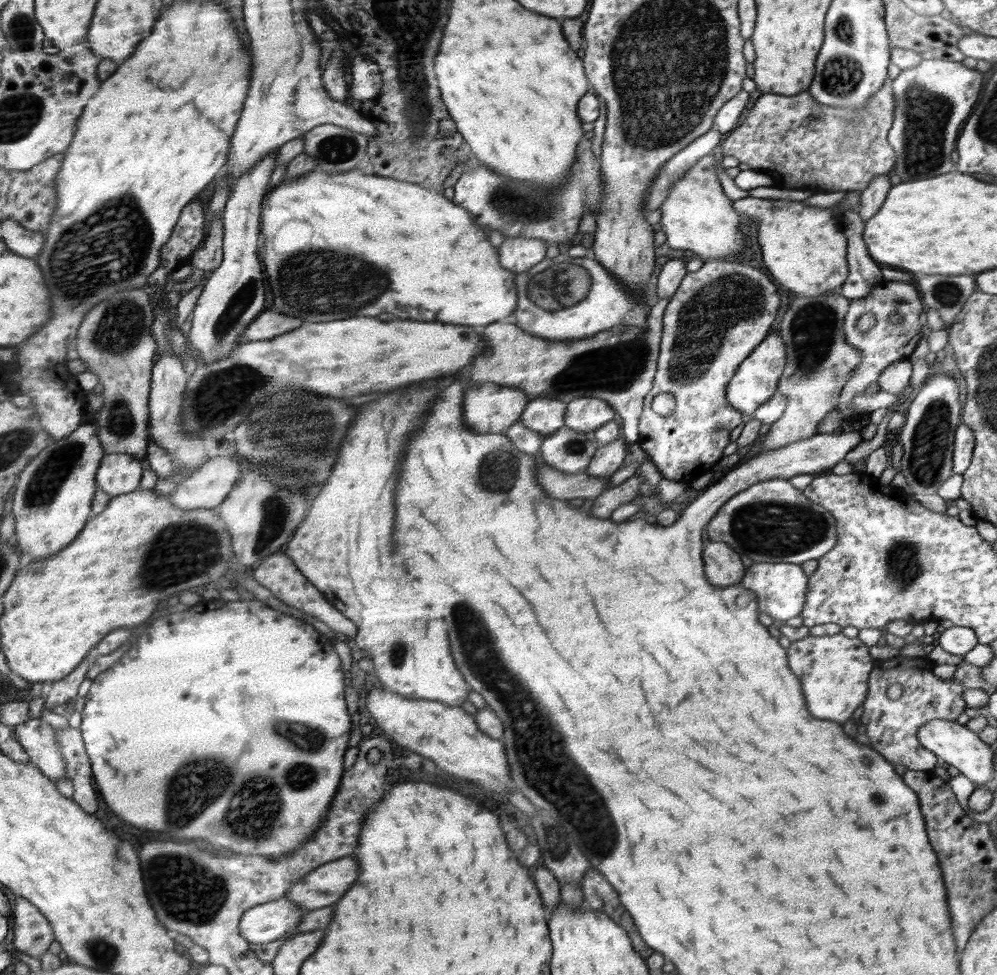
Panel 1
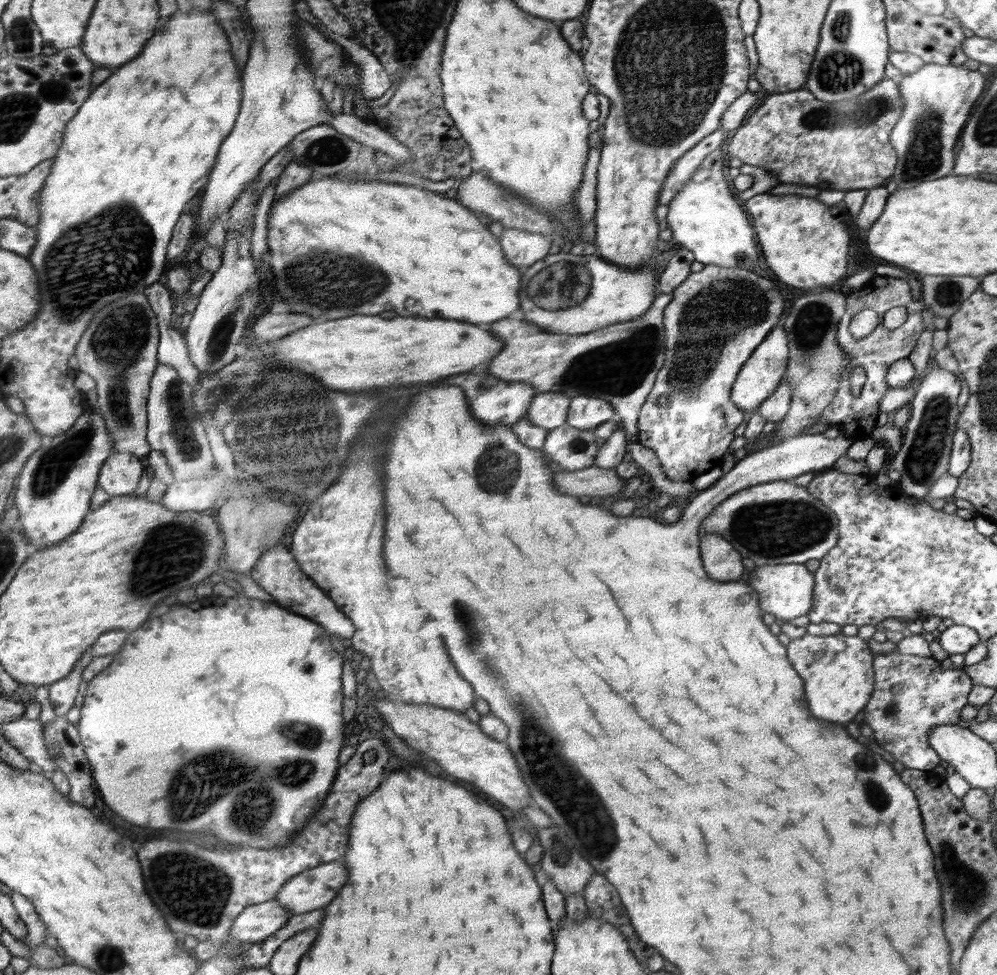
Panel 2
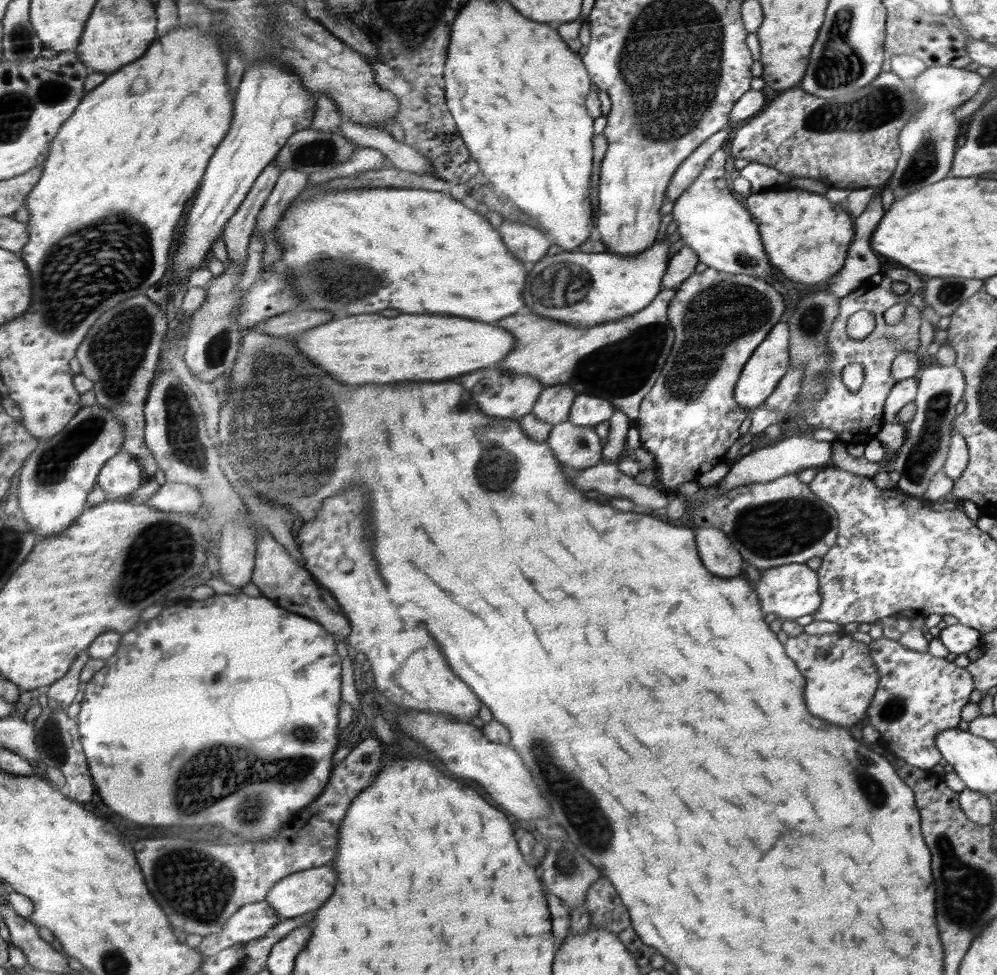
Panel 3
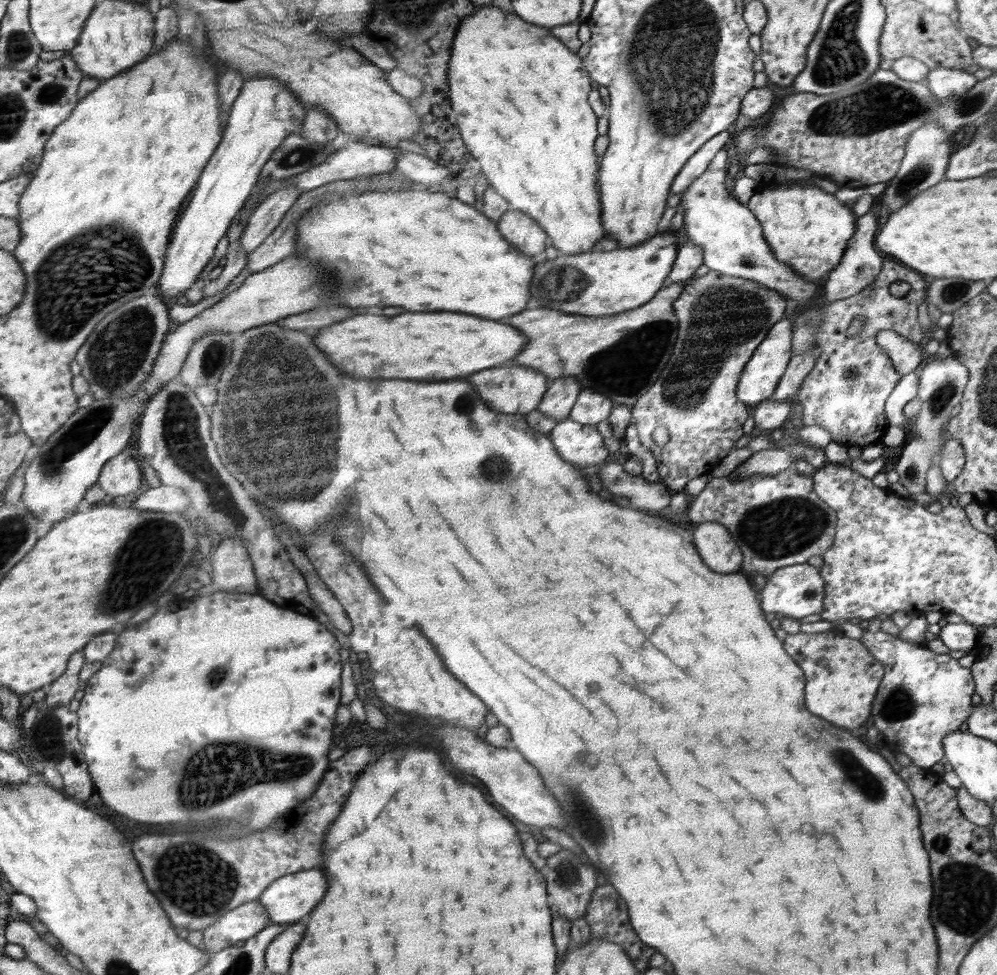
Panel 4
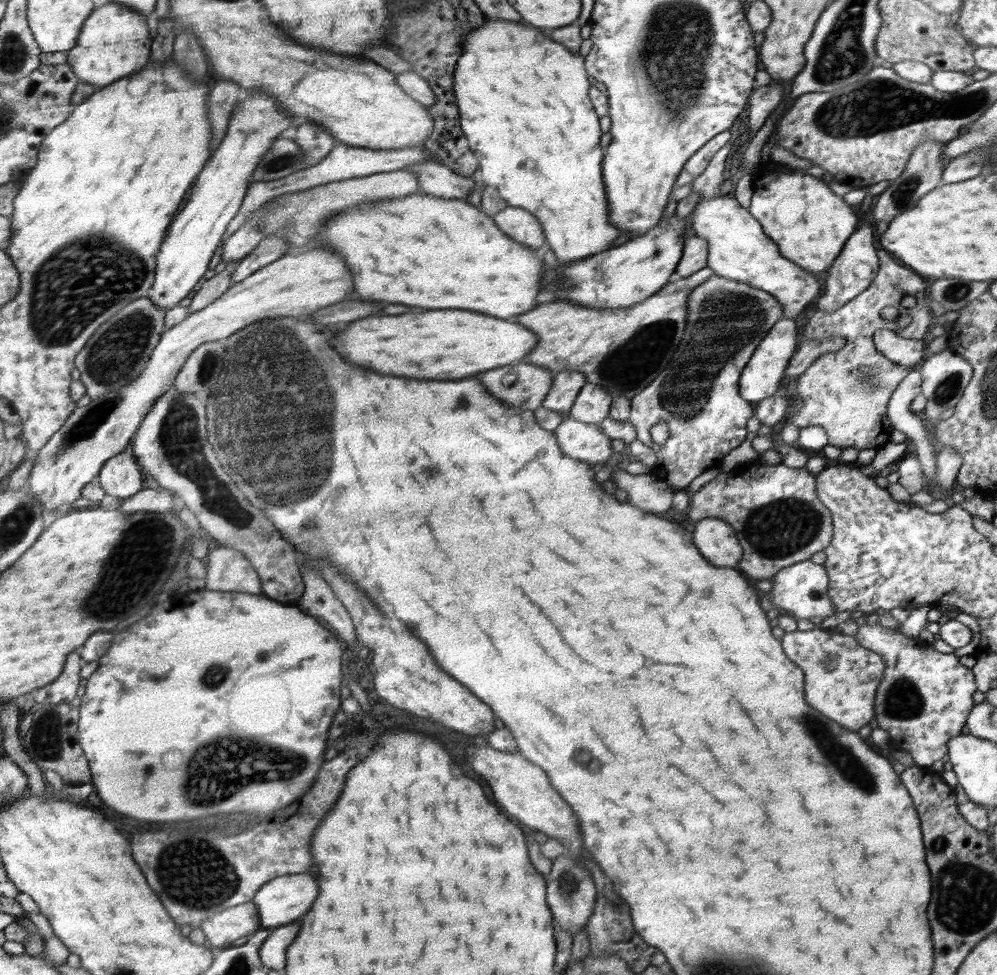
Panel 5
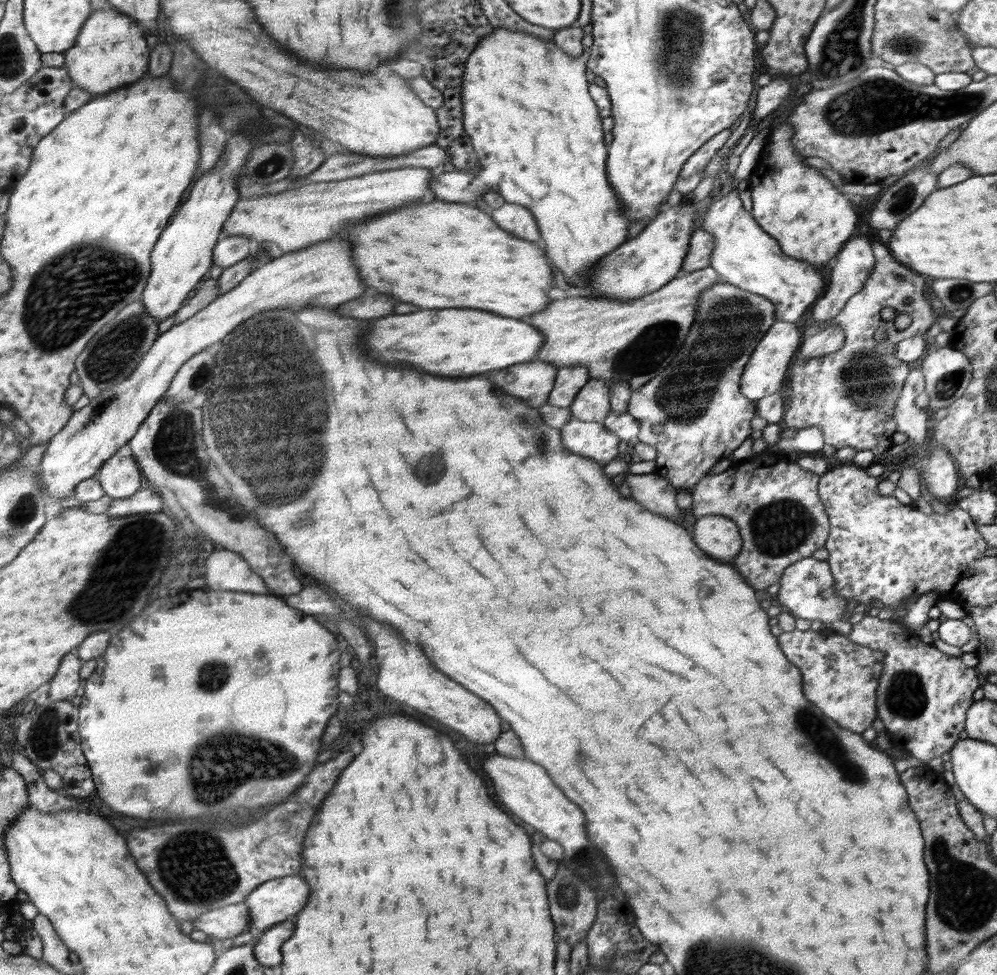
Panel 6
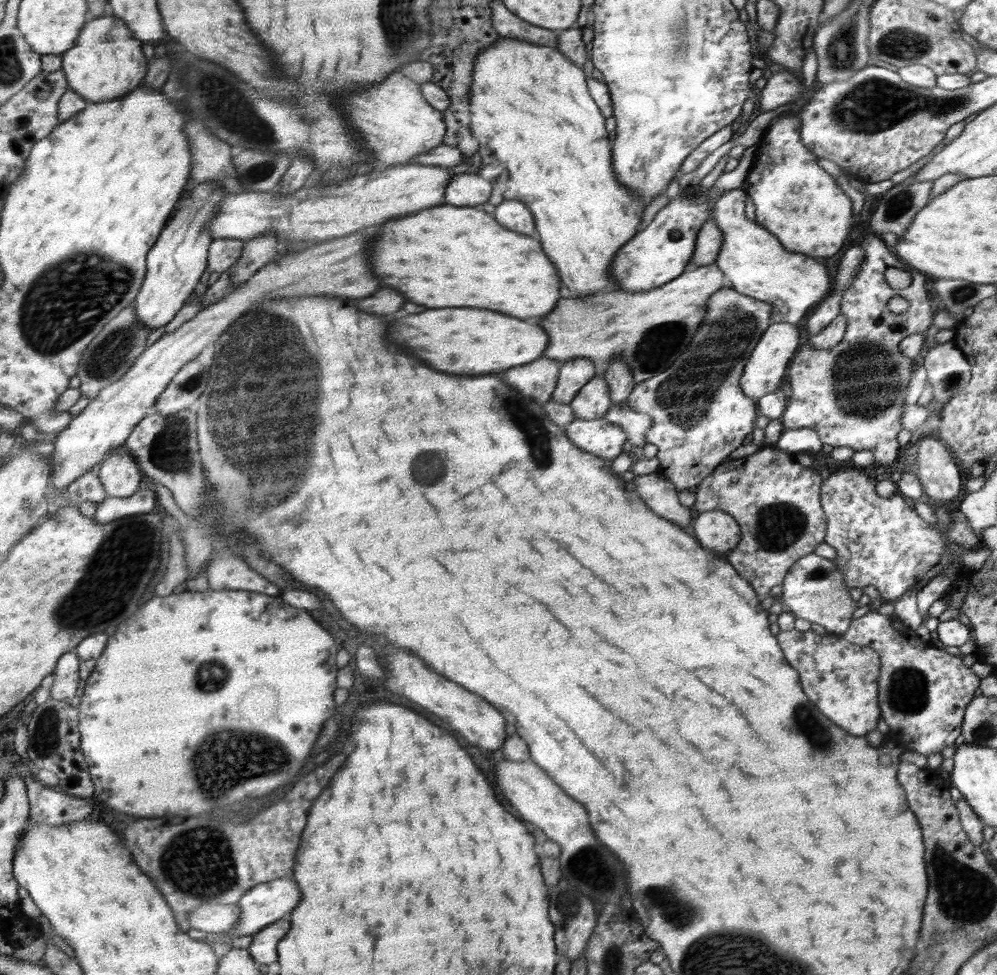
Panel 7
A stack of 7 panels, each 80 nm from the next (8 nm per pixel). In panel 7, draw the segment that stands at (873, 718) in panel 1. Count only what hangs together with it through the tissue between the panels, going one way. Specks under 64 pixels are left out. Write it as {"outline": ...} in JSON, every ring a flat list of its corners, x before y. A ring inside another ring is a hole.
{"outline":[[870,608,865,615,852,620,842,636,860,646,867,646,880,655,881,669,878,681,878,704,881,718,888,724,889,735,900,736,908,750,918,754,934,754,942,752,946,746,954,745,961,734,963,716,968,703,975,697,981,678,966,665,958,656,947,653,931,643,922,641,914,629,907,627,898,617,882,615,878,610]]}

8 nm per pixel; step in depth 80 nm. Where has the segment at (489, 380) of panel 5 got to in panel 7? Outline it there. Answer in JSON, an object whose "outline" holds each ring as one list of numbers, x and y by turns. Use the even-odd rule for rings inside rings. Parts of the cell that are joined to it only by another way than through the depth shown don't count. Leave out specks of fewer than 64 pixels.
{"outline":[[540,358,534,360,532,364,508,370,506,382,512,388,543,405,551,400,561,365,558,360]]}

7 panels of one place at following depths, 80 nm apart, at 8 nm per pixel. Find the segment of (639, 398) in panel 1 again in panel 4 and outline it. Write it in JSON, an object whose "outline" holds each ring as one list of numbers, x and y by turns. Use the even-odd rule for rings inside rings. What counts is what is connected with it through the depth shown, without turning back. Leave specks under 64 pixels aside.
{"outline":[[676,282,666,288,662,287,646,304,630,311,612,316,580,316,566,314,561,310,526,310,516,316,510,316,506,324,522,330,528,336,528,344,514,358,518,366,527,366,546,375,548,386,557,378,573,376,586,390,594,390,611,399,614,405,625,404,634,408,636,401,656,382,661,370,671,357,678,338,678,319,673,311,673,302,684,290,685,282]]}

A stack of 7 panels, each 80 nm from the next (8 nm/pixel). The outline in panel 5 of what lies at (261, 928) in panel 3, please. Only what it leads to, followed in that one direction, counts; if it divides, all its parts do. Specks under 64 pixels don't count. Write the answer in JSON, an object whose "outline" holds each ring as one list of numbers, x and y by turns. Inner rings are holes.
{"outline":[[248,902,216,914,206,920,200,928,204,932,206,945,221,949,238,938,249,937,260,929,260,916,256,906]]}

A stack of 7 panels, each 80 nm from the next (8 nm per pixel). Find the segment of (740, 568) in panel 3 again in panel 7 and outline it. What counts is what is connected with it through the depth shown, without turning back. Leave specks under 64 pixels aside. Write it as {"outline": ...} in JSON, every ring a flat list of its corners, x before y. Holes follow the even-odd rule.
{"outline":[[716,508,695,514,689,528,700,547,728,554,741,539,741,528,733,516]]}

